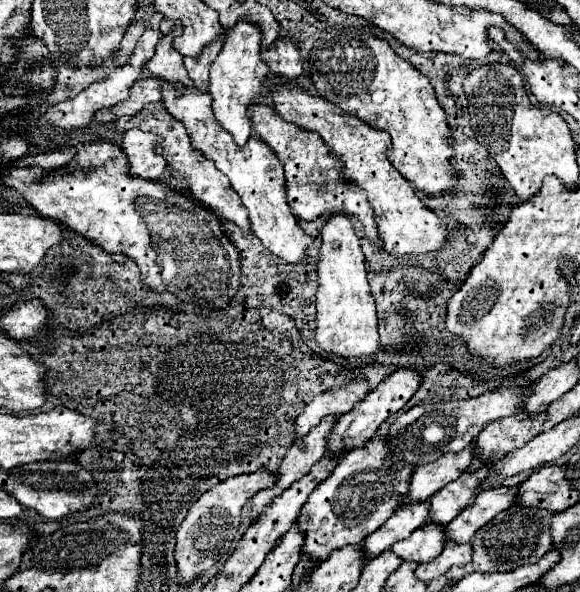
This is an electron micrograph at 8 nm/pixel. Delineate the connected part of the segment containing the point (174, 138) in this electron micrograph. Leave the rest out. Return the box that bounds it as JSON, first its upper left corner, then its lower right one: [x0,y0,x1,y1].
[113,102,251,234]

